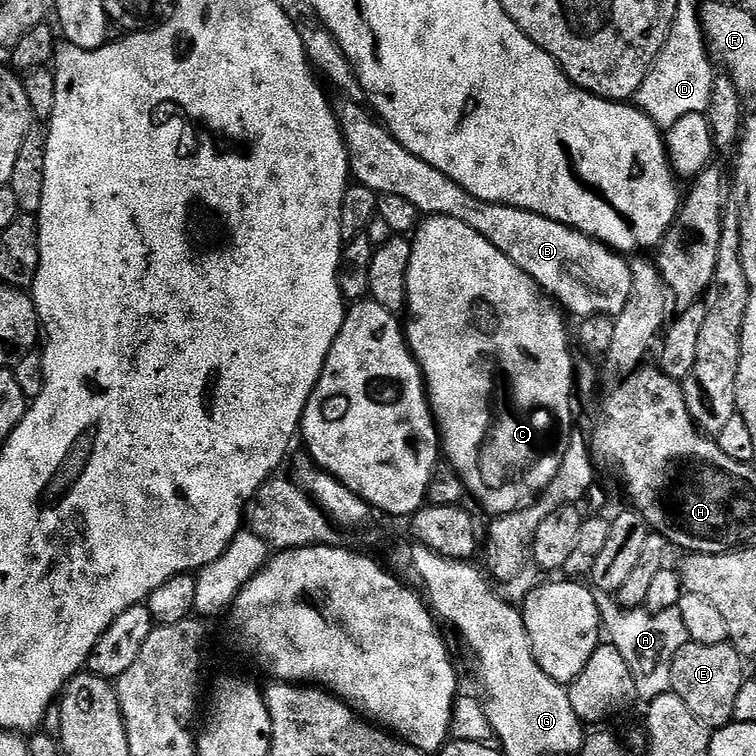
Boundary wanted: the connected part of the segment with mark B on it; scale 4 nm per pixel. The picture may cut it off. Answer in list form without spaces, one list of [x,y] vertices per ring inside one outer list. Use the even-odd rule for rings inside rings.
[[[350,99],[343,103],[335,113],[348,151],[348,171],[355,183],[381,196],[398,194],[398,198],[406,198],[421,214],[449,216],[464,222],[532,277],[541,292],[562,306],[565,313],[573,312],[577,318],[592,315],[614,318],[624,309],[632,289],[632,265],[621,253],[542,214],[474,198],[454,178],[446,178],[442,170],[410,154],[363,103]]]

